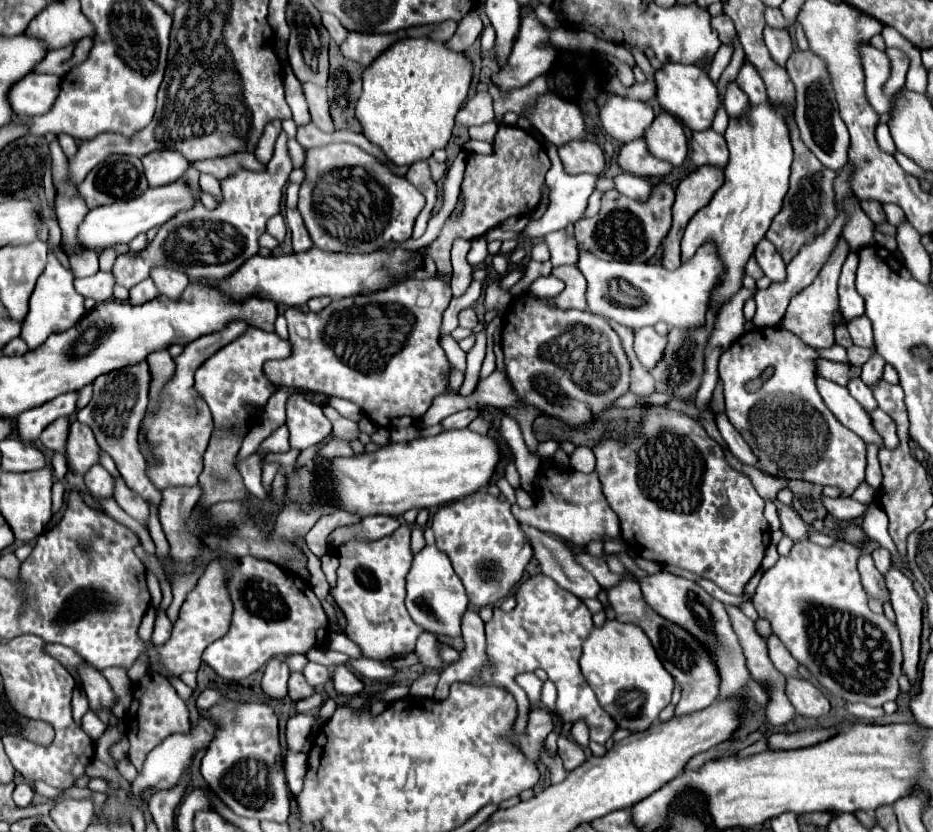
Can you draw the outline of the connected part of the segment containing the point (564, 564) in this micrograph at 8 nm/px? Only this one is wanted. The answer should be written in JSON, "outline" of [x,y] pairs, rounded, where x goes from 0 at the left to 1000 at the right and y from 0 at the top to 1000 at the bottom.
{"outline":[[[558,632],[567,647],[567,651],[573,659],[573,671],[578,673],[580,688],[588,695],[593,695],[601,707],[610,709],[618,719],[640,719],[644,704],[642,700],[623,680],[616,675],[614,666],[608,663],[608,654],[582,642],[576,635]]]}

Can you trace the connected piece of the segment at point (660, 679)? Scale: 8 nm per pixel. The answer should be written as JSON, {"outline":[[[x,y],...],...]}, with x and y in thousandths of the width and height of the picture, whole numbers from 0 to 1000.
{"outline":[[[648,745],[646,752],[638,752],[625,774],[621,798],[644,851],[655,858],[663,875],[691,877],[719,844],[723,817],[706,796],[693,762],[681,750]]]}

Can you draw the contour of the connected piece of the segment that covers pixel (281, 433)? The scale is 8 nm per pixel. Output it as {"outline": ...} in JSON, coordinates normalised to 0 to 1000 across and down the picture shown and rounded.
{"outline":[[[299,512],[290,524],[286,524],[278,538],[275,538],[275,546],[288,546],[288,543],[308,543],[312,536],[310,536],[310,517],[308,512]]]}

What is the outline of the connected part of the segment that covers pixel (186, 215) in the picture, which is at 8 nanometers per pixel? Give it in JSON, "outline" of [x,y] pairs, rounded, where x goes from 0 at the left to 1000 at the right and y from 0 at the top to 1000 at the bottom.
{"outline":[[[301,159],[295,173],[293,190],[286,195],[282,207],[256,204],[248,213],[237,218],[240,239],[230,252],[222,252],[215,243],[205,252],[194,255],[188,264],[175,269],[166,288],[151,303],[136,303],[125,308],[121,317],[123,341],[143,346],[151,337],[160,334],[160,325],[166,320],[188,322],[198,327],[205,337],[235,339],[250,329],[263,313],[278,303],[278,284],[284,279],[284,269],[290,260],[299,257],[299,245],[303,236],[303,224],[314,204],[308,161]]]}

